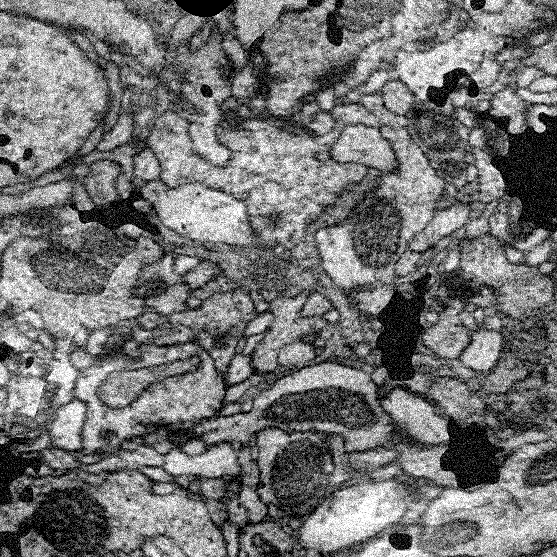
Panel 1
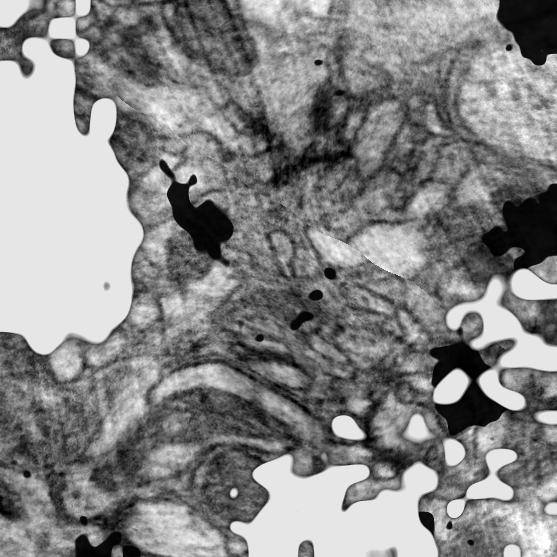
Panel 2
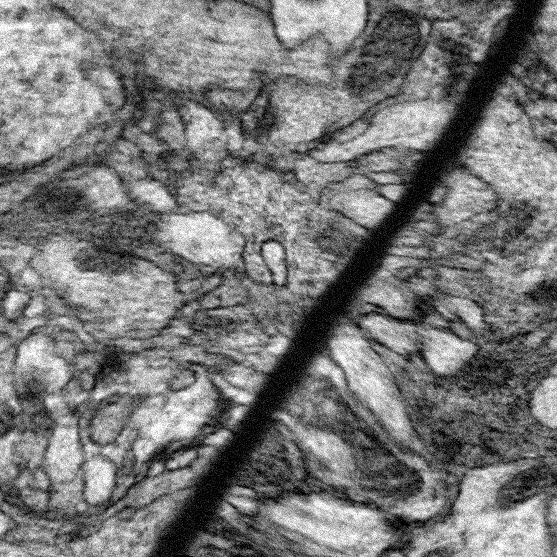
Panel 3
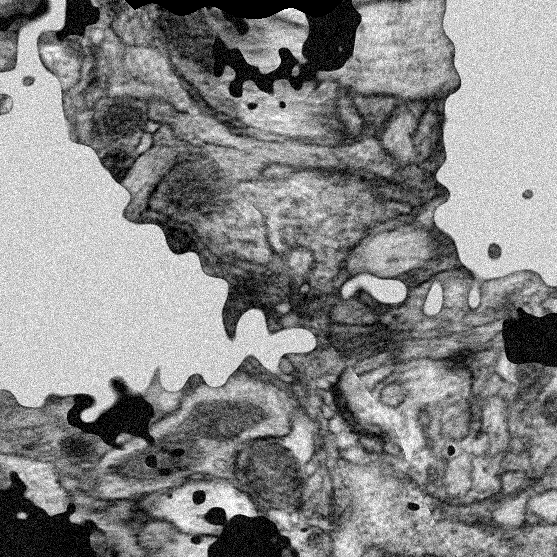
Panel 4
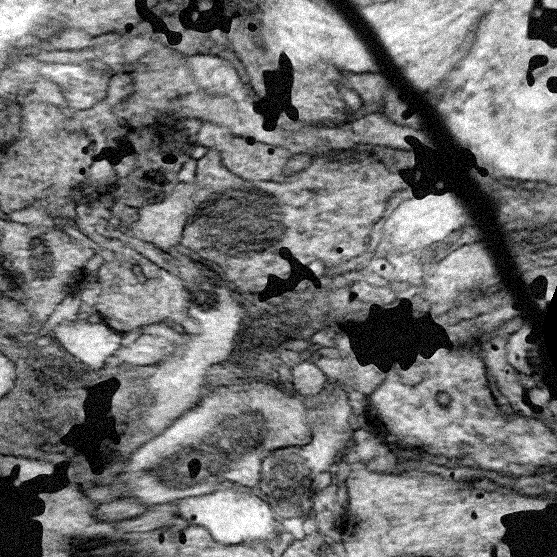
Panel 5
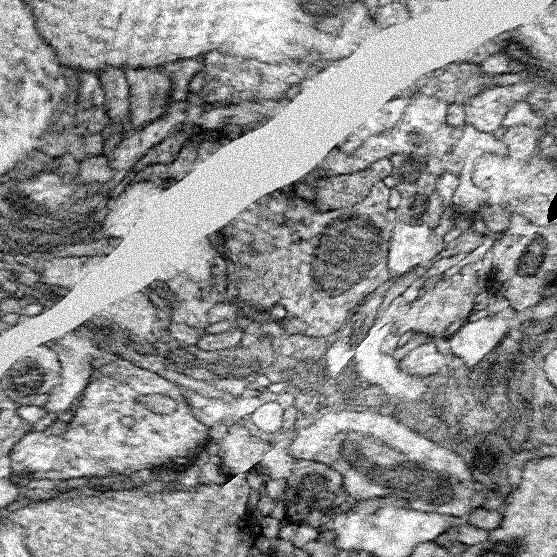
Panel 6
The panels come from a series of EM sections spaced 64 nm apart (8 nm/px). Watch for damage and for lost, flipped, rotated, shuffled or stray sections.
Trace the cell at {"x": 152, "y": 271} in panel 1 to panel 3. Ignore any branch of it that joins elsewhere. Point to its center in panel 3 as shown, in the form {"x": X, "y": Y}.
{"x": 190, "y": 289}

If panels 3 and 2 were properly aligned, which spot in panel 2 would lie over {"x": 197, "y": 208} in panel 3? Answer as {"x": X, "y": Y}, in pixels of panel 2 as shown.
{"x": 385, "y": 217}

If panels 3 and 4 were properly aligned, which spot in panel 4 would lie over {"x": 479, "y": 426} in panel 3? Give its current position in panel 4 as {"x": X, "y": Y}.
{"x": 43, "y": 426}

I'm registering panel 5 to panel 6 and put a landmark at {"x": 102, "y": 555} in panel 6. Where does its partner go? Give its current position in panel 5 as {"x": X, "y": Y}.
{"x": 469, "y": 548}

